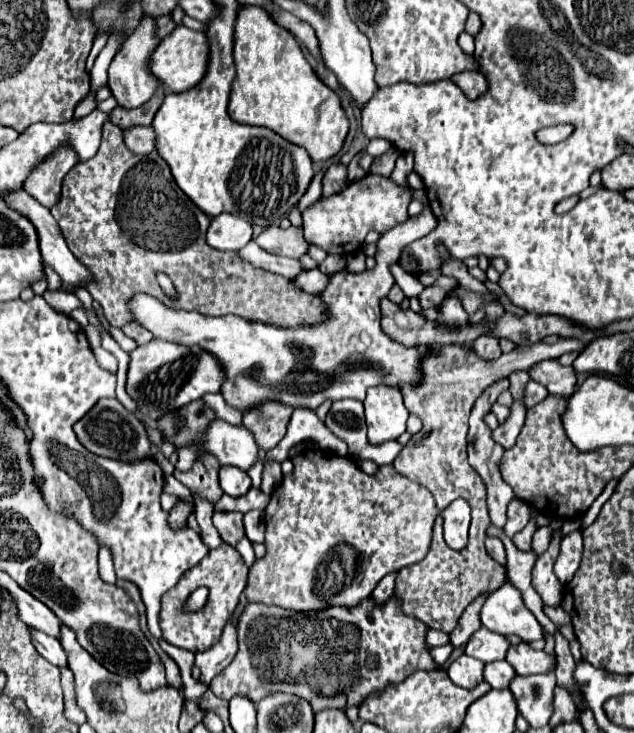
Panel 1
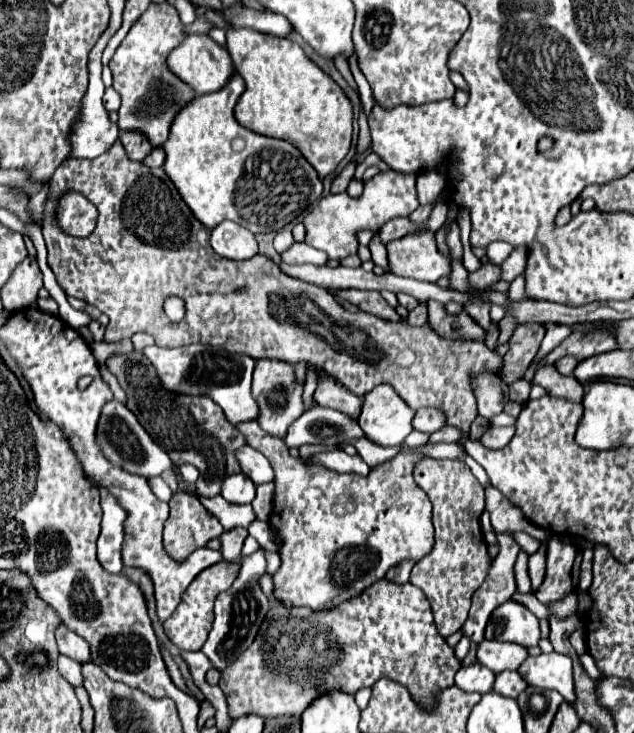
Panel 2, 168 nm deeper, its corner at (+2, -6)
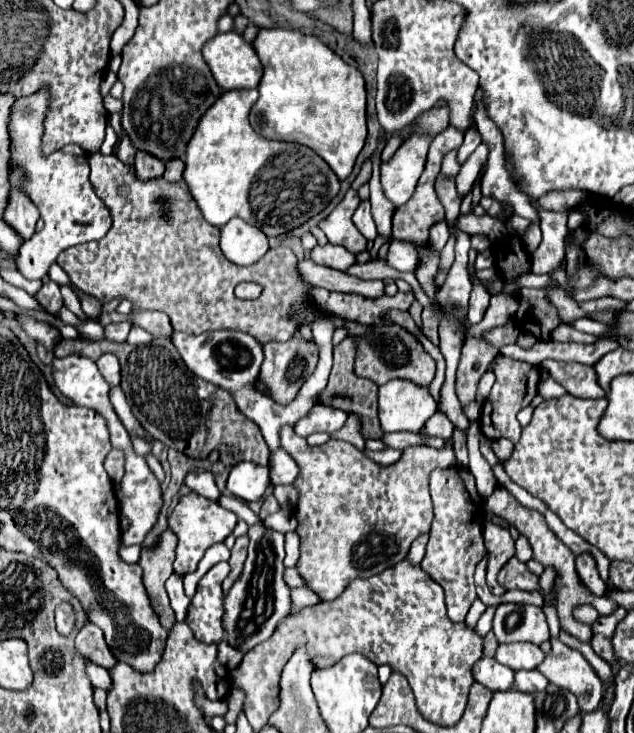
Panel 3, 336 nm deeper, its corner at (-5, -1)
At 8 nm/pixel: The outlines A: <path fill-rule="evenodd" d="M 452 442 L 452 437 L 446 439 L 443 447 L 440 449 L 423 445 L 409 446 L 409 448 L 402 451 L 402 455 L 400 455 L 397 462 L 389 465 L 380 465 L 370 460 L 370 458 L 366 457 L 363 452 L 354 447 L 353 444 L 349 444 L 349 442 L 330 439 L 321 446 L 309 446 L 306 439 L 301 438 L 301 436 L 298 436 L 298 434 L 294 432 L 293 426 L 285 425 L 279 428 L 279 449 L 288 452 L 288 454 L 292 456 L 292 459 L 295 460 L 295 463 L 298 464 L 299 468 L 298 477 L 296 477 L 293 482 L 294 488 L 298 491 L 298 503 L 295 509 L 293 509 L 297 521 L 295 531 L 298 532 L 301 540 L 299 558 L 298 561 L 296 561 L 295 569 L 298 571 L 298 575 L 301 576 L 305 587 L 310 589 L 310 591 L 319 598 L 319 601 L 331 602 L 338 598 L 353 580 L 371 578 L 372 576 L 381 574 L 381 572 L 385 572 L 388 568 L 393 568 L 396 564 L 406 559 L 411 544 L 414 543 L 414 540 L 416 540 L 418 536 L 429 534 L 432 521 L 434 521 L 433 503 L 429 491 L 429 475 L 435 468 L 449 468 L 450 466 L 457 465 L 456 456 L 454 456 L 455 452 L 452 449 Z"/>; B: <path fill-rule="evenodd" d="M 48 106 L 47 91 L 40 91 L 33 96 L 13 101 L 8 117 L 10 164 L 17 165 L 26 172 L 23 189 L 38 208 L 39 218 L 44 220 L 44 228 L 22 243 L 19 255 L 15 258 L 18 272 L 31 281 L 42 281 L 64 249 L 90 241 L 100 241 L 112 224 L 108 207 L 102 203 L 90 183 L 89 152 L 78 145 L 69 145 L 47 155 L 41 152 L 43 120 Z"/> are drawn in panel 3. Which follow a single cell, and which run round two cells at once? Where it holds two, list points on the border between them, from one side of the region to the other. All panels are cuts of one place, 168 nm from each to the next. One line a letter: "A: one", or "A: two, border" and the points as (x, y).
A: one
B: one

